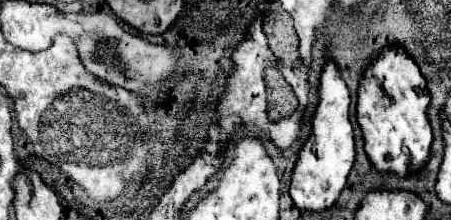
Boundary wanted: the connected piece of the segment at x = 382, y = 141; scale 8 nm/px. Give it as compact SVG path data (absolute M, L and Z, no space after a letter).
M385 48L383 54L379 54L365 70L357 100L357 122L363 130L365 152L379 172L397 174L403 178L411 170L419 170L423 164L427 164L433 142L427 106L429 90L417 64L405 50Z

